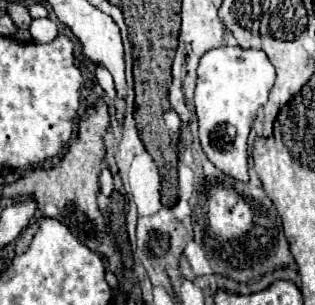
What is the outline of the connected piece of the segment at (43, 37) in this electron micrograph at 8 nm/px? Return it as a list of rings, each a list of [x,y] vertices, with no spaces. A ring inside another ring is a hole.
[[[40,18],[40,20],[32,20],[30,34],[32,34],[34,42],[46,44],[46,42],[50,42],[50,40],[54,40],[58,36],[58,28],[50,18]]]

